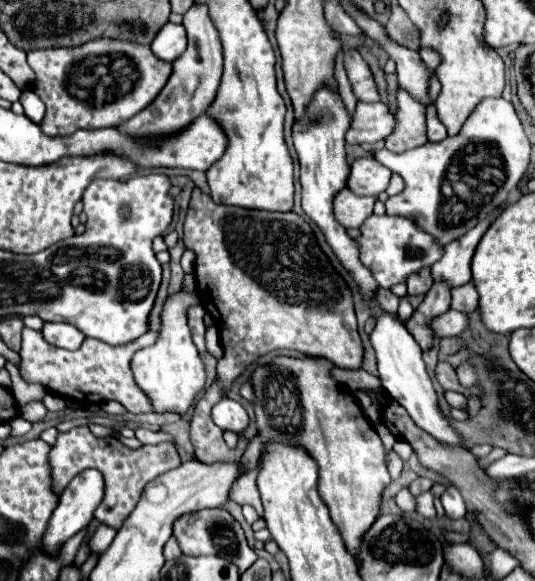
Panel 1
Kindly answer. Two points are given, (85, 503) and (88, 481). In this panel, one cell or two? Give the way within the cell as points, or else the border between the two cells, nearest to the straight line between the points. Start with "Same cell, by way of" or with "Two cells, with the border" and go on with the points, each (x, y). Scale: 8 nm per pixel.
Same cell, by way of (85, 492)

